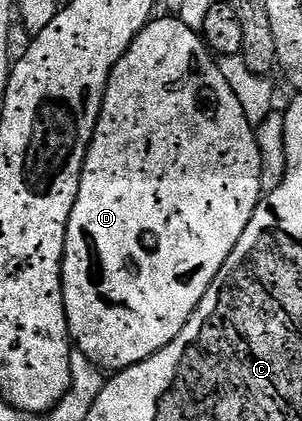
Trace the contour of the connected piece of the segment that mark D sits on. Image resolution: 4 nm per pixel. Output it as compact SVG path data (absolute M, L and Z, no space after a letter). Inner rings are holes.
M156 17L149 21L140 30L138 37L134 37L130 49L118 61L118 65L112 67L100 119L96 123L94 137L86 153L78 185L78 197L74 201L74 209L70 213L66 229L62 278L68 333L72 337L75 350L82 352L91 363L108 373L146 361L151 355L170 345L170 341L174 341L178 333L182 333L186 321L190 321L202 297L206 297L206 289L210 289L214 277L218 277L222 265L226 265L226 257L234 253L238 237L242 237L246 225L250 225L250 217L254 217L254 209L262 198L262 157L258 153L256 128L250 125L250 121L246 121L246 113L242 113L242 105L238 102L238 97L234 97L234 89L226 85L226 77L222 77L220 64L208 50L203 38L178 17L166 18L170 19Z

